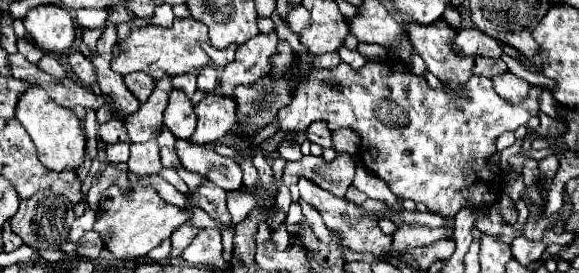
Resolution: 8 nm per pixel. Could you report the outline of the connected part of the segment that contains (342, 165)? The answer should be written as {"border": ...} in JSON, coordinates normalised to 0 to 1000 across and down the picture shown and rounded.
{"border":[[[532,568],[518,590],[494,597],[487,656],[477,670],[487,670],[494,685],[508,678],[515,648],[528,648],[553,678],[556,692],[577,707],[580,722],[594,722],[598,692],[608,678],[615,634],[615,590],[604,568],[584,568],[577,590],[560,590],[553,575]]]}

